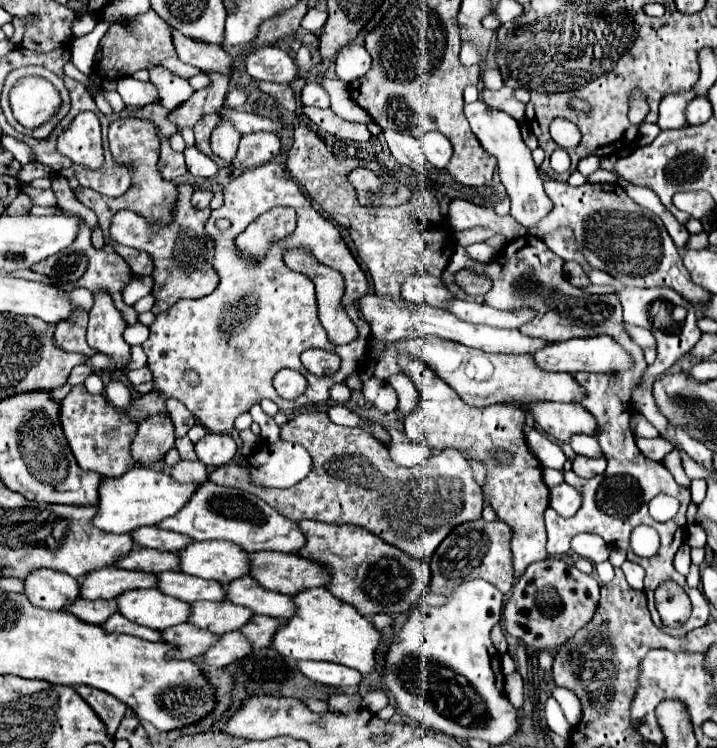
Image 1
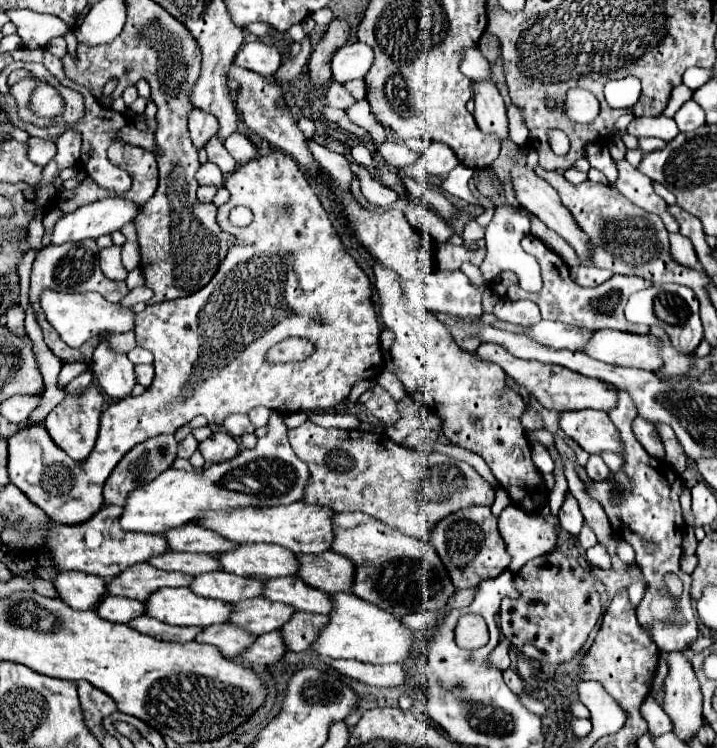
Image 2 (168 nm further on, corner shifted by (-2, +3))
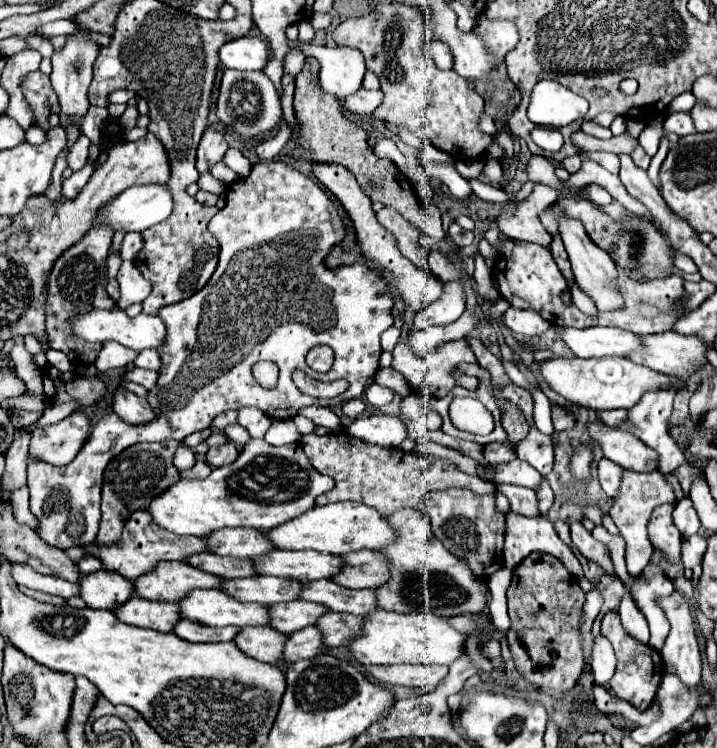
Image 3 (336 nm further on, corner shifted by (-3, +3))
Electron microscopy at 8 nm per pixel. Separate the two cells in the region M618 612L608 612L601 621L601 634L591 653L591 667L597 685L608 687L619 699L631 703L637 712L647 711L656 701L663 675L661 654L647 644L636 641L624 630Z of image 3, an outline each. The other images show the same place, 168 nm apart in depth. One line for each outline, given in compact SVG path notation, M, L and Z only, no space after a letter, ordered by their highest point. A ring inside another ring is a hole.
M608 612L601 621L601 635L610 640L617 658L615 675L609 681L608 689L619 699L631 703L639 713L647 711L656 701L657 691L665 674L664 662L655 649L630 637L620 619L618 612Z
M601 634L593 646L591 662L595 684L608 687L609 681L615 675L617 658L610 640Z

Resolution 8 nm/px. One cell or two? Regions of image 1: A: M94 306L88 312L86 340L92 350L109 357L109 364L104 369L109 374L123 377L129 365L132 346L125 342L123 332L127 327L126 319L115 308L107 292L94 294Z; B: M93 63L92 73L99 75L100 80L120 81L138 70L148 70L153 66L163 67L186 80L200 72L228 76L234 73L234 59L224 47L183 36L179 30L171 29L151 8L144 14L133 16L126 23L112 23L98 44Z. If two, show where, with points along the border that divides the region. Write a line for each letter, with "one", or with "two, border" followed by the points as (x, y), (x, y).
A: one
B: two, border (172, 29), (171, 39), (176, 54), (180, 59), (194, 65), (200, 71)

